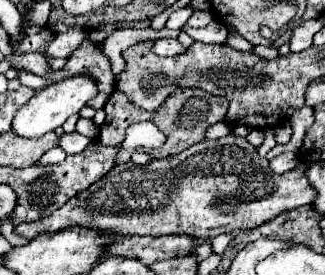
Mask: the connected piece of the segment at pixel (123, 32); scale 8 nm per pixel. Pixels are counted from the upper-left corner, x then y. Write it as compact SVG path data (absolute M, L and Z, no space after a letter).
M164 27L161 30L152 28L122 28L116 30L112 36L108 36L108 58L112 62L112 72L118 74L124 68L122 50L134 46L136 42L157 40L161 38L177 38L180 30Z

